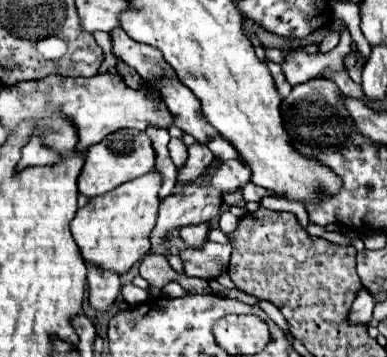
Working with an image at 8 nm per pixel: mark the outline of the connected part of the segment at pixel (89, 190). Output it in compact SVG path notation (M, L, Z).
M119 129L87 149L85 165L83 165L81 175L77 179L79 193L89 199L103 195L129 179L135 179L135 177L149 173L153 169L153 163L155 163L155 151L153 151L147 135L137 129Z

